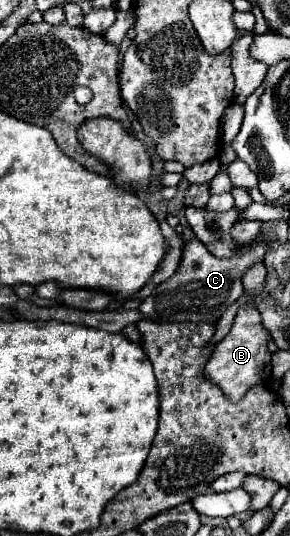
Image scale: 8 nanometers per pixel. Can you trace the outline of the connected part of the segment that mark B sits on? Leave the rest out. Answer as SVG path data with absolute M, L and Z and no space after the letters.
M251 303L243 305L235 315L227 337L215 345L203 371L205 379L221 387L229 401L239 401L253 385L267 383L271 379L271 353L267 351L267 339L269 335L261 325L259 311Z

